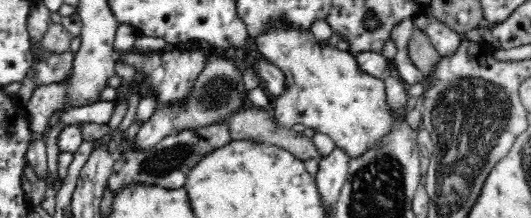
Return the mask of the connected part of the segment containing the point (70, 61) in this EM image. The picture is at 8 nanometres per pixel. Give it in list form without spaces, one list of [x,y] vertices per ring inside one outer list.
[[[30,40],[30,44],[34,58],[32,69],[37,88],[62,83],[70,77],[74,65],[74,55],[70,50],[55,54],[46,50],[41,42]]]

